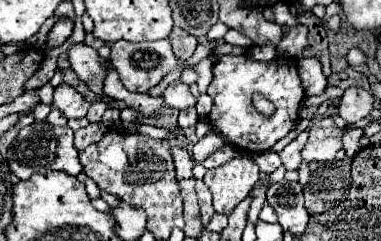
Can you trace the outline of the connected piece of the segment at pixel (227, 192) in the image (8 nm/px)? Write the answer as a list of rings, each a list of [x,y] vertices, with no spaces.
[[[235,157],[221,167],[207,169],[203,181],[213,193],[215,211],[231,215],[235,205],[241,203],[259,181],[259,167],[249,157]]]

